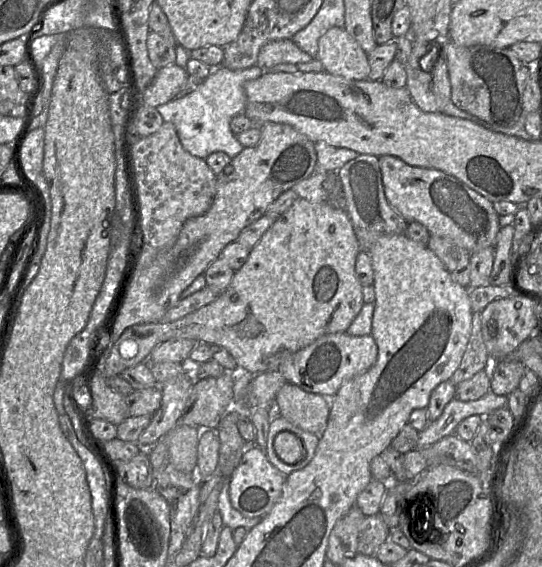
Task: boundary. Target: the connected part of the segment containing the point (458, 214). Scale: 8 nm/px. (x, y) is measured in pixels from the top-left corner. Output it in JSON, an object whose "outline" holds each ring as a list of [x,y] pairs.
{"outline":[[[395,156],[379,157],[379,167],[387,201],[408,223],[420,222],[427,228],[430,235],[449,239],[470,253],[495,246],[496,237],[501,228],[499,214],[495,211],[493,202],[486,197],[450,174],[437,169],[410,166]]]}

